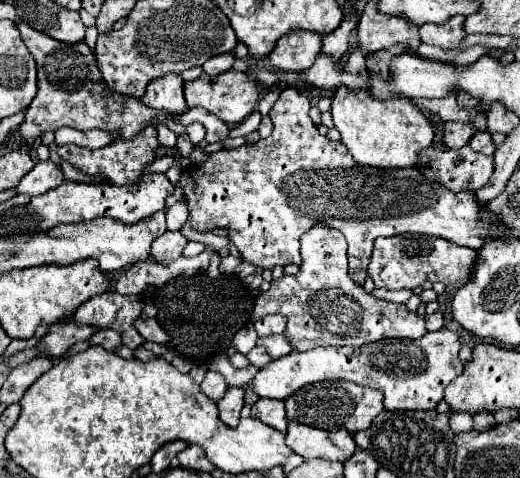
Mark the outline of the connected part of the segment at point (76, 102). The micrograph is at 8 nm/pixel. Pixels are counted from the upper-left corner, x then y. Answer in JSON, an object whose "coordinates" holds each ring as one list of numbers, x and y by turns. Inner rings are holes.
{"coordinates":[[23,21,17,23,17,27,21,31,25,45,29,47,31,55,37,61,37,77,39,77,39,91,31,101,31,105,27,107,25,121,19,127,27,143,33,143,37,137,41,137,43,131,57,131,59,127,73,127,79,131,87,129,119,131,123,139,129,139,129,135,137,135,137,131,143,131,151,117,161,115,161,111,145,107,141,99,109,91,107,85,103,83,97,59,85,43,65,45,61,41,51,39,45,33,31,29]]}

